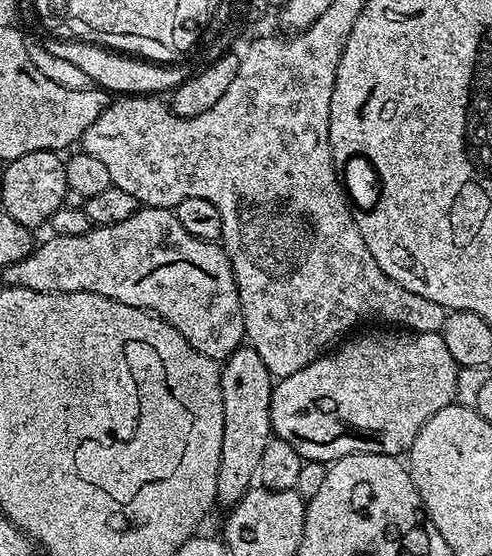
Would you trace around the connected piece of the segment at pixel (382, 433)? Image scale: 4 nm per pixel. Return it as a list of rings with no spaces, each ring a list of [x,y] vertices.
[[[405,329],[371,331],[374,331],[371,335],[355,334],[347,338],[337,349],[312,361],[312,365],[304,365],[300,373],[275,382],[270,430],[277,438],[288,441],[304,461],[311,459],[329,465],[346,455],[405,456],[423,425],[437,411],[455,402],[459,365],[452,361],[442,334]]]

